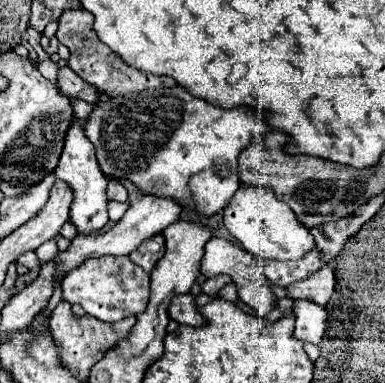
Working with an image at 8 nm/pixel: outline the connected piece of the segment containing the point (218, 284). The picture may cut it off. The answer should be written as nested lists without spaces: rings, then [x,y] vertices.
[[[218,275],[218,277],[206,279],[206,281],[202,283],[202,293],[214,297],[214,295],[220,293],[220,289],[222,289],[226,283],[230,283],[230,277],[228,277],[228,275]]]

